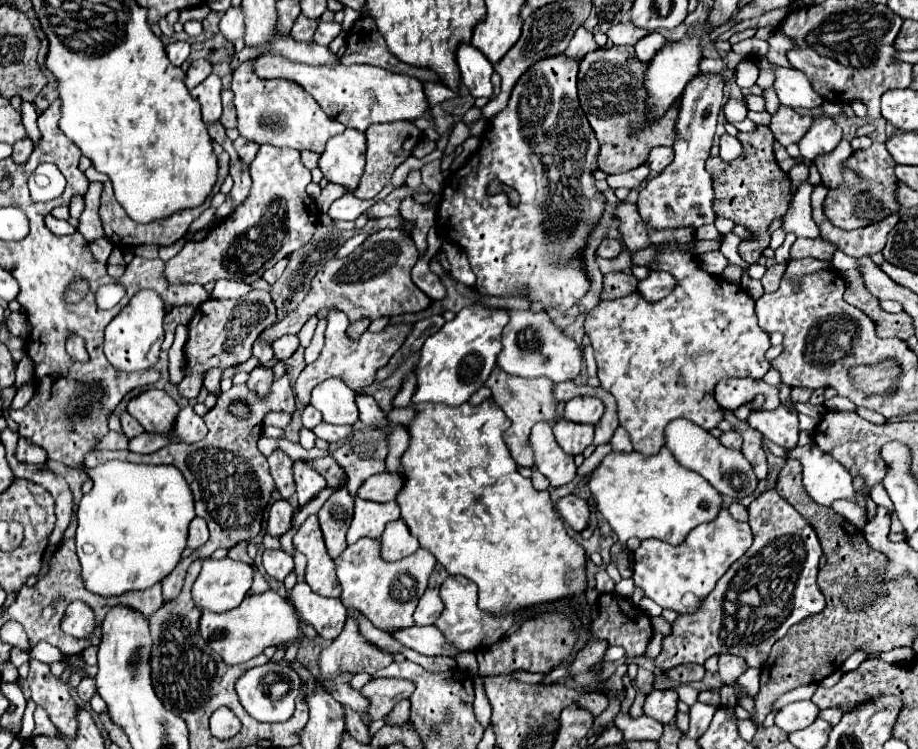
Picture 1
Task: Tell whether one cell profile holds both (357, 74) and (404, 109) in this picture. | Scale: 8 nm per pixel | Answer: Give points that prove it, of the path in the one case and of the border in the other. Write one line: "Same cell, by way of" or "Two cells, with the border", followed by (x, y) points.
Same cell, by way of (380, 93)

